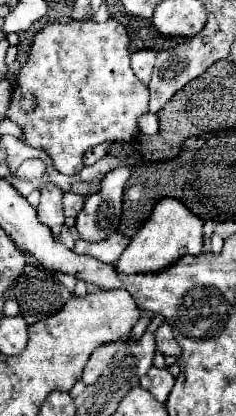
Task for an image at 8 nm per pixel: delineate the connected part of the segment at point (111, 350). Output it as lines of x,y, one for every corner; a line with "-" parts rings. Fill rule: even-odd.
125,341
97,347
97,349
91,353
91,357
89,357
87,365
85,365
85,371
83,371
83,379
81,379
81,381
83,381
85,385
93,385
93,383
99,379
99,375
103,373
103,369
107,367
107,363
111,361
111,357
115,355
115,351
119,351
119,347
121,347
123,343
125,343

